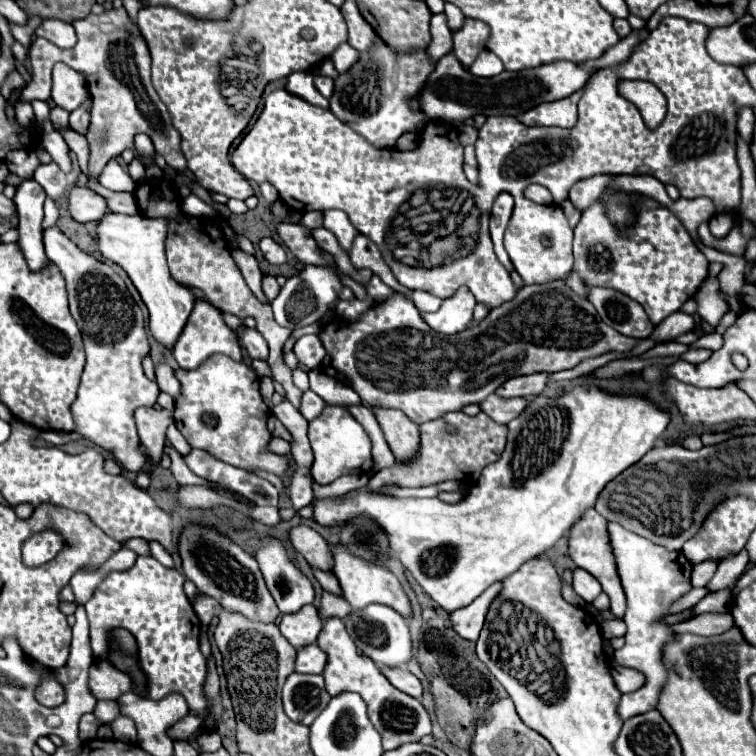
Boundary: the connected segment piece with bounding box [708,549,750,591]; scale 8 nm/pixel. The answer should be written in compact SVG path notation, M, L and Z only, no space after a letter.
M746 549L734 553L734 555L724 557L724 559L720 561L720 565L718 565L716 575L714 575L712 581L708 583L708 589L710 589L710 591L718 591L718 589L724 589L724 587L732 587L732 589L734 589L736 579L738 579L738 575L744 571L744 567L746 567L748 561L750 561L750 557L748 557L748 551L746 551Z

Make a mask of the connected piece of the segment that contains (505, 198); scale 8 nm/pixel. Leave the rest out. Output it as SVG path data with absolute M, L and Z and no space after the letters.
M500 193L498 199L494 201L492 215L490 215L490 235L492 235L494 252L498 255L500 263L508 271L514 271L514 265L512 265L512 261L510 261L504 245L502 245L502 237L504 237L506 225L510 221L510 215L512 215L512 197L508 193Z

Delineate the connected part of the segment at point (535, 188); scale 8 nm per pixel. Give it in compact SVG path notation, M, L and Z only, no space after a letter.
M530 185L526 189L526 197L532 199L534 203L544 203L544 205L550 205L552 203L552 195L548 189L544 189L542 185Z

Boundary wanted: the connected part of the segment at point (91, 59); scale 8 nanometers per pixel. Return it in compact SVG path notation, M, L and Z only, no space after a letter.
M124 9L104 11L102 15L88 15L82 21L74 21L78 43L72 49L60 49L46 39L36 39L28 51L32 63L32 83L24 87L20 93L20 101L42 99L48 101L50 91L50 75L54 63L62 61L68 67L86 73L88 91L92 95L92 111L90 111L90 127L86 133L90 145L90 163L88 163L88 187L108 199L110 211L126 215L138 214L138 205L132 193L112 192L98 183L98 173L108 163L108 159L118 157L126 147L132 147L132 139L136 133L146 133L156 153L166 159L170 167L176 171L186 171L188 165L184 161L180 149L180 133L172 125L172 117L166 105L160 101L158 93L150 83L150 53L146 41L142 39L136 23L132 23Z

